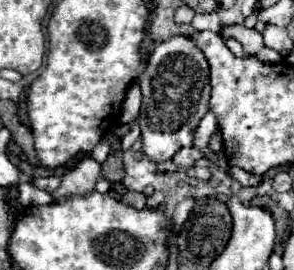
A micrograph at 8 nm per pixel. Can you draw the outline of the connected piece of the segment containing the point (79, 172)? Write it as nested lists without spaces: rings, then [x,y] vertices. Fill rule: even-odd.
[[[85,157],[69,173],[63,175],[59,189],[53,193],[53,199],[63,201],[69,195],[87,195],[89,191],[95,189],[99,177],[101,177],[101,165],[93,157]]]

